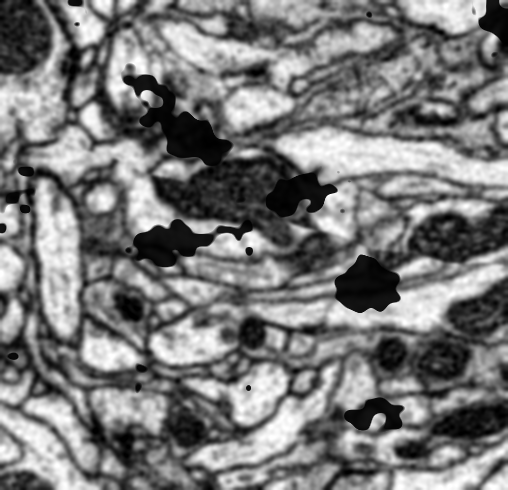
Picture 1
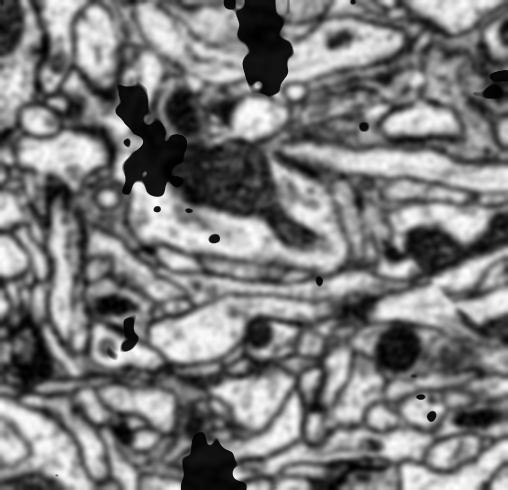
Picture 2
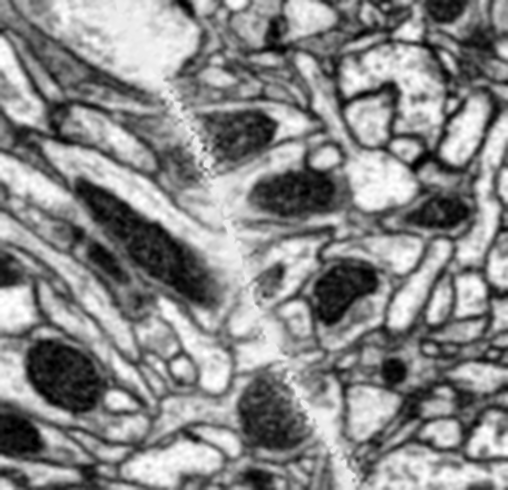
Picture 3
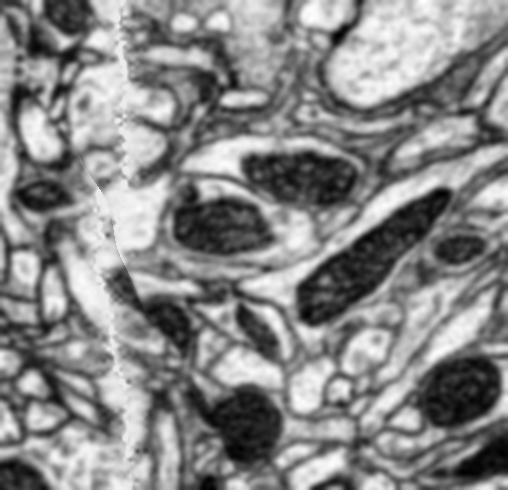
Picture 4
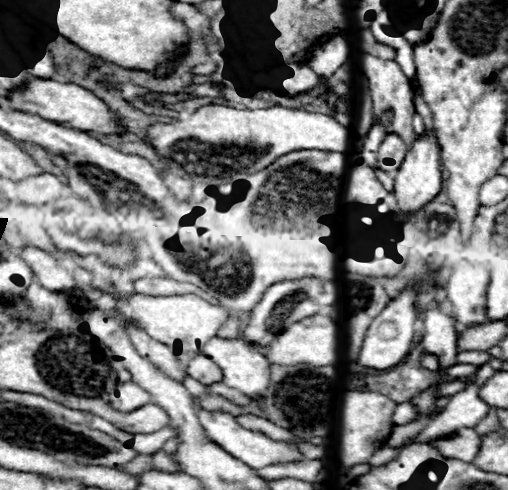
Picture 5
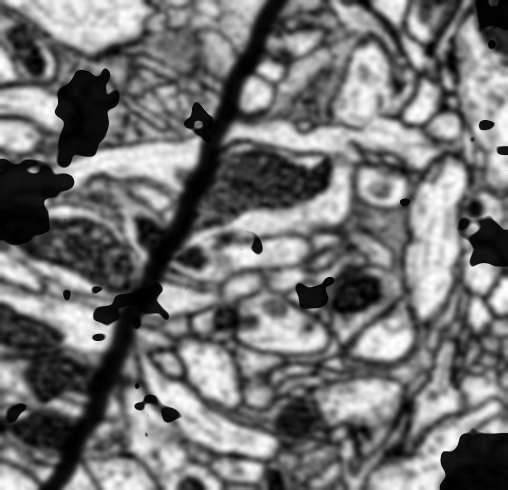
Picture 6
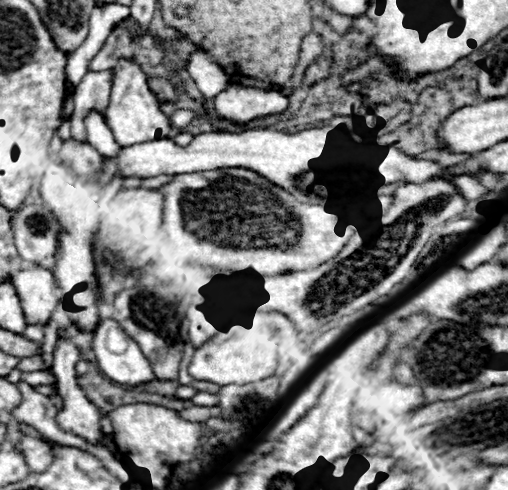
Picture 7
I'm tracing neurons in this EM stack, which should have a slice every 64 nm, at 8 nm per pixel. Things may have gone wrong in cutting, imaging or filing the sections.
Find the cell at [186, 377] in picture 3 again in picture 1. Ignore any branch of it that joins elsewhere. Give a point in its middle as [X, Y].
[304, 380]

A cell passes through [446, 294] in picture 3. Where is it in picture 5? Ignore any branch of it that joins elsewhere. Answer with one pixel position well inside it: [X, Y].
[439, 339]

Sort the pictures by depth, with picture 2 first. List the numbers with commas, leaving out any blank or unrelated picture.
2, 1, 6, 7, 5, 4, 3

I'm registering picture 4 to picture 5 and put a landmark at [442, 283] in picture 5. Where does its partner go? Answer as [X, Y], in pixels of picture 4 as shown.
[48, 257]

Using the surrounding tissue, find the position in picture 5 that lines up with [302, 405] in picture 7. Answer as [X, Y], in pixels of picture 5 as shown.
[216, 428]

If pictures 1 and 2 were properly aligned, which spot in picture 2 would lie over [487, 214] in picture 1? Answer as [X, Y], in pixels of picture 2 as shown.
[481, 219]

